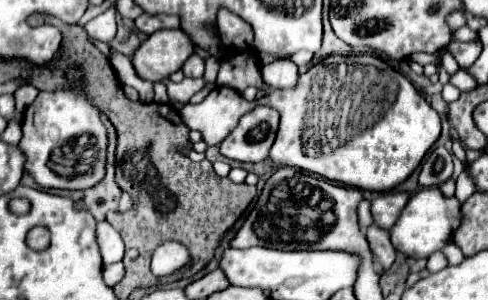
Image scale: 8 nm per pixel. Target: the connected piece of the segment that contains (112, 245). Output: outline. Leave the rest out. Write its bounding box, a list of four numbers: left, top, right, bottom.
[97,220,124,264]

